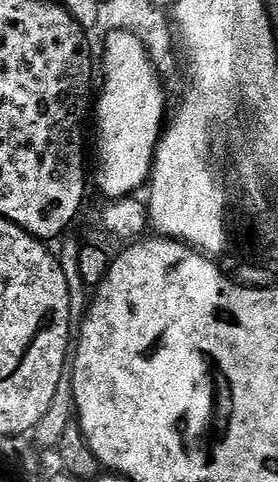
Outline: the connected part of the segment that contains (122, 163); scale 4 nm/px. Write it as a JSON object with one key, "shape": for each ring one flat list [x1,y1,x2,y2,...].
{"shape":[[115,30,109,32,105,37,110,40,110,83,108,85,108,93,104,95,104,107,102,107,102,171,104,189,101,194,107,200,113,201,133,196,137,192,134,191,137,187,145,188,147,186,150,173,154,170,154,151,158,148,160,136,164,130,164,124,168,119,168,107,166,111,166,91,162,88,161,83,163,80,160,78,160,74,155,69,145,45,138,38,137,34,131,30]]}

